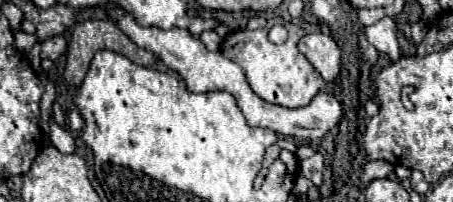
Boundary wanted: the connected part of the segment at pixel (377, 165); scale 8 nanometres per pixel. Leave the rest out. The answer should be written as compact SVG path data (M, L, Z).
M371 160L369 164L365 164L363 174L361 174L361 186L365 182L371 182L375 178L385 178L389 172L393 172L393 164L385 162L385 160Z

